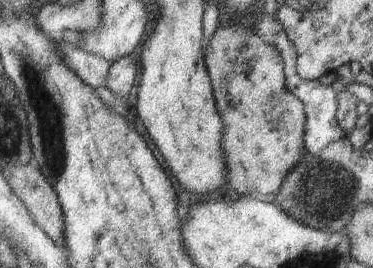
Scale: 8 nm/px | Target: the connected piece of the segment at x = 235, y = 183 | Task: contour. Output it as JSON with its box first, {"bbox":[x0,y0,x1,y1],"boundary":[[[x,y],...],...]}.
{"bbox":[205,21,308,196],"boundary":[[[236,21],[218,26],[205,54],[209,74],[213,76],[217,110],[225,120],[223,152],[228,185],[241,196],[247,192],[277,196],[289,172],[305,158],[308,120],[305,106],[288,88],[280,52],[265,41],[249,25]]]}

